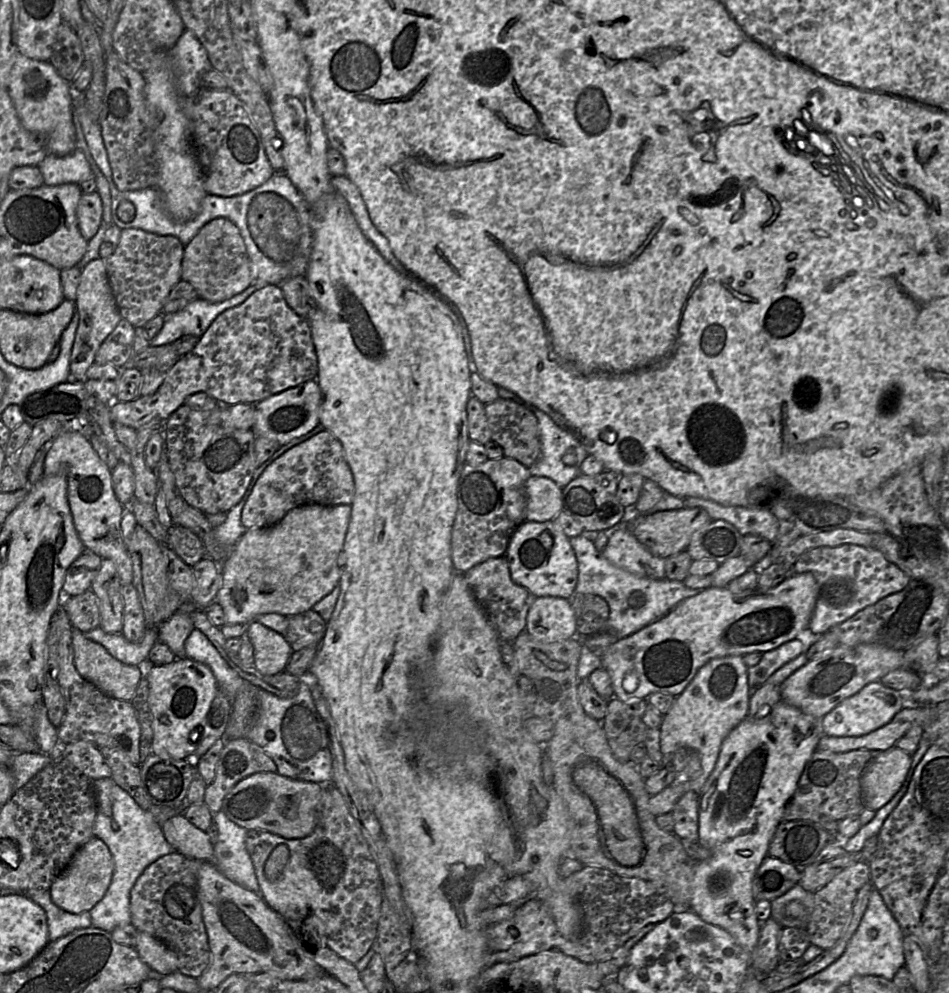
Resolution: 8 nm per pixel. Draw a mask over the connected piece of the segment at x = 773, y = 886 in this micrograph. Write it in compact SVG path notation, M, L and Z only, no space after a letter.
M767 855L753 879L752 895L755 901L771 902L791 890L799 883L801 870Z

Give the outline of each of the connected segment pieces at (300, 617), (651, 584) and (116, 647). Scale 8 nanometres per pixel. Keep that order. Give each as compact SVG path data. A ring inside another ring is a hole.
M311 608L288 616L288 628L284 637L293 652L311 645L320 645L327 623L319 613Z
M583 535L570 538L578 563L578 581L575 594L596 594L609 605L606 631L618 640L630 636L667 615L681 601L697 595L701 590L691 589L682 581L666 578L655 580L637 576L610 563L599 552L594 541Z
M100 626L84 632L83 635L101 644L120 662L135 666L147 659L149 651L159 640L158 628L146 628L143 638L138 642L128 641L121 633L107 633Z

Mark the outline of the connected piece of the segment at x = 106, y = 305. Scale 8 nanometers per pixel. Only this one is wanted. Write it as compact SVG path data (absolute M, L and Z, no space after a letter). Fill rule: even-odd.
M98 257L82 269L80 282L77 287L75 305L79 314L79 323L70 357L68 382L85 382L87 370L94 363L98 349L121 320L109 285L104 259Z

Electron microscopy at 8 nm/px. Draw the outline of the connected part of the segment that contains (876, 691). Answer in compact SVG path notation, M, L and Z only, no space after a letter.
M880 681L869 683L821 718L823 735L829 737L858 737L877 730L889 723L904 707L920 705L908 703L907 695L911 695L913 691L897 691L885 686Z

